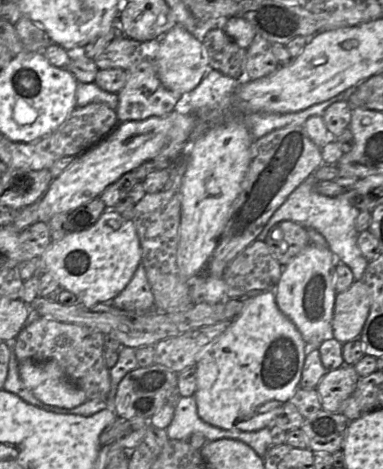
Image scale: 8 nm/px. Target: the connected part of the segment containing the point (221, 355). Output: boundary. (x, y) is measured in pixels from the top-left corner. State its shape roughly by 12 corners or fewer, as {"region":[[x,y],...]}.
{"region":[[273,289],[196,364],[197,413],[271,426],[300,385],[306,343]]}

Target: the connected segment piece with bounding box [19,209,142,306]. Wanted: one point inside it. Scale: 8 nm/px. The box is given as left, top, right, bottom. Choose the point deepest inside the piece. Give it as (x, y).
(96, 264)

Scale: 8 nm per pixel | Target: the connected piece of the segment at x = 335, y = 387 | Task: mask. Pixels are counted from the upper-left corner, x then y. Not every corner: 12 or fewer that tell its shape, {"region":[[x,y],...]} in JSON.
{"region":[[354,365],[326,372],[316,387],[322,409],[339,412],[359,378]]}

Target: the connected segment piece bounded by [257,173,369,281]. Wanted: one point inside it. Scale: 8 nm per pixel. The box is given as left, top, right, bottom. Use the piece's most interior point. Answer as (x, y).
(334, 218)

